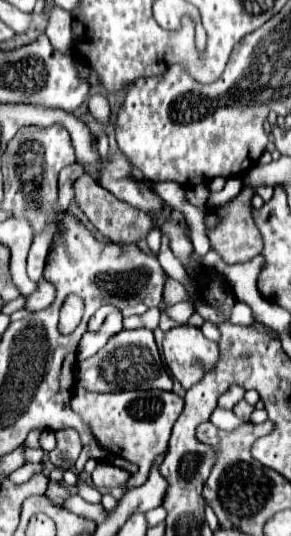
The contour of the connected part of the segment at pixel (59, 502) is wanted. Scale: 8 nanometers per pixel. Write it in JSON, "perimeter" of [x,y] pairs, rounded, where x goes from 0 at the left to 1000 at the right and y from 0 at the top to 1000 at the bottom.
{"perimeter":[[[172,897],[172,901],[165,901],[158,927],[179,935],[179,942],[192,942],[192,946],[220,946],[227,931],[241,927],[241,916],[234,916],[227,909],[213,909],[199,897]]]}

